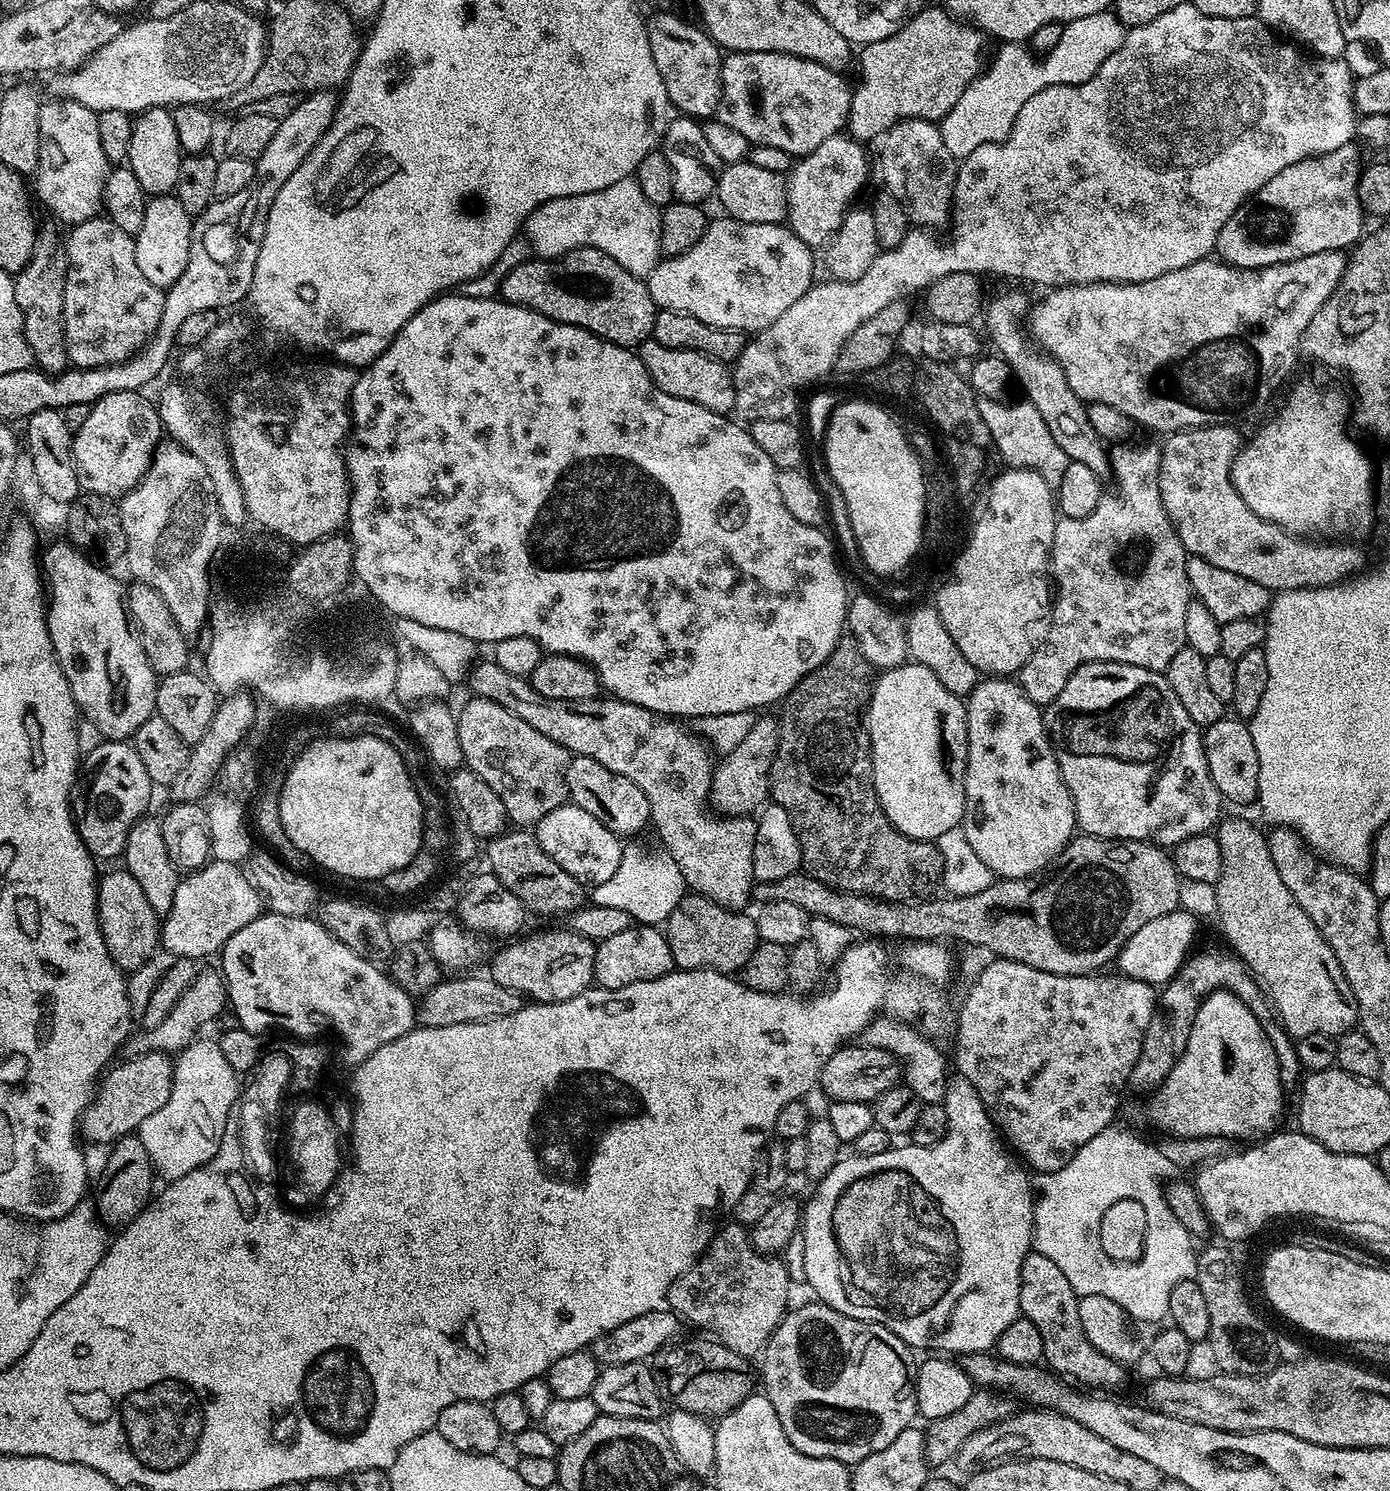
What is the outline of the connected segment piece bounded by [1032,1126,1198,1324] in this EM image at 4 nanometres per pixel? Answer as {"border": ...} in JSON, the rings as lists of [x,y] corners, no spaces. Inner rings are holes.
{"border":[[[1110,1126],[1090,1138],[1090,1142],[1077,1150],[1066,1166],[1039,1177],[1032,1227],[1034,1248],[1046,1254],[1046,1258],[1066,1274],[1077,1297],[1102,1294],[1102,1298],[1118,1302],[1124,1315],[1133,1321],[1145,1320],[1152,1324],[1168,1316],[1170,1290],[1174,1290],[1178,1282],[1195,1277],[1198,1252],[1192,1249],[1194,1237],[1182,1222],[1178,1222],[1178,1218],[1174,1218],[1164,1197],[1162,1182],[1177,1175],[1177,1166],[1159,1152],[1155,1143],[1116,1127]],[[1122,1199],[1140,1202],[1146,1212],[1149,1229],[1160,1232],[1164,1268],[1153,1266],[1141,1271],[1121,1268],[1118,1272],[1100,1252],[1097,1233],[1102,1226],[1103,1215]]]}

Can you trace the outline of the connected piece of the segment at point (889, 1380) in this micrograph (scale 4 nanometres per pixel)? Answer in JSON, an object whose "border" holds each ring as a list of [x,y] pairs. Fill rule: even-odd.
{"border":[[[813,1302],[801,1308],[793,1307],[785,1315],[764,1347],[763,1395],[774,1406],[786,1438],[802,1454],[814,1458],[837,1460],[849,1466],[862,1458],[890,1446],[902,1430],[917,1419],[916,1369],[918,1360],[913,1349],[898,1338],[885,1324],[871,1324],[842,1314],[836,1308]]]}

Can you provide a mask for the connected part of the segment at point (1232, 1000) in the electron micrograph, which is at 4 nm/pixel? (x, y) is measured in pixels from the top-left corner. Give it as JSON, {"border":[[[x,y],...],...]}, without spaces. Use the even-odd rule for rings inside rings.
{"border":[[[1228,991],[1212,992],[1201,1002],[1189,1040],[1175,1057],[1168,1077],[1151,1093],[1150,1098],[1148,1116],[1169,1137],[1202,1139],[1224,1136],[1239,1142],[1256,1142],[1275,1133],[1281,1127],[1280,1119],[1284,1116],[1286,1105],[1286,1091],[1279,1080],[1278,1059],[1270,1046],[1270,1039],[1266,1038],[1246,1002]]]}

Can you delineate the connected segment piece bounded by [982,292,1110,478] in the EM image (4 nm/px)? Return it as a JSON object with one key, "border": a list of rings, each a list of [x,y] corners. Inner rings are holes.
{"border":[[[1000,292],[987,301],[982,312],[982,321],[988,327],[988,336],[999,356],[1012,367],[1012,374],[1017,385],[1024,387],[1023,395],[1035,406],[1038,414],[1042,414],[1042,422],[1046,422],[1046,430],[1050,430],[1050,438],[1062,446],[1071,462],[1082,462],[1082,466],[1094,470],[1102,478],[1110,472],[1110,452],[1105,441],[1090,426],[1088,404],[1080,399],[1074,390],[1070,390],[1070,382],[1066,382],[1066,374],[1047,352],[1041,350],[1030,339],[1026,331],[1026,317],[1030,312],[1030,299],[1024,292]]]}

